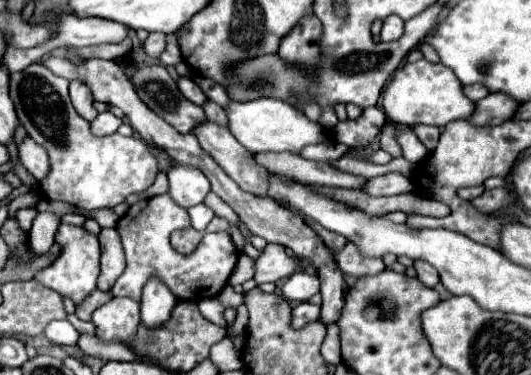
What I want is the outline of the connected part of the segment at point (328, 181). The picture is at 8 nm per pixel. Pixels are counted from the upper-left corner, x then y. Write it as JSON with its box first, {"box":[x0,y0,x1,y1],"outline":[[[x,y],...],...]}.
{"box":[254,152,366,190],"outline":[[[262,152],[254,154],[256,164],[266,168],[270,174],[288,176],[300,184],[314,184],[314,186],[330,186],[330,188],[350,188],[362,190],[366,186],[366,178],[342,172],[326,162],[312,162],[304,160],[292,152]]]}

